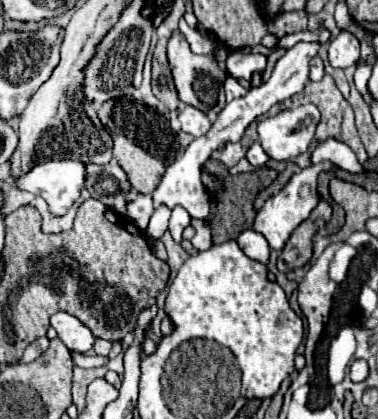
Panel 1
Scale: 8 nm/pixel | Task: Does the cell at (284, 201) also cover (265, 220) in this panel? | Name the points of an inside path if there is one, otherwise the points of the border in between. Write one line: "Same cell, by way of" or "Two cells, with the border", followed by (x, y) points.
Same cell, by way of (276, 213)

